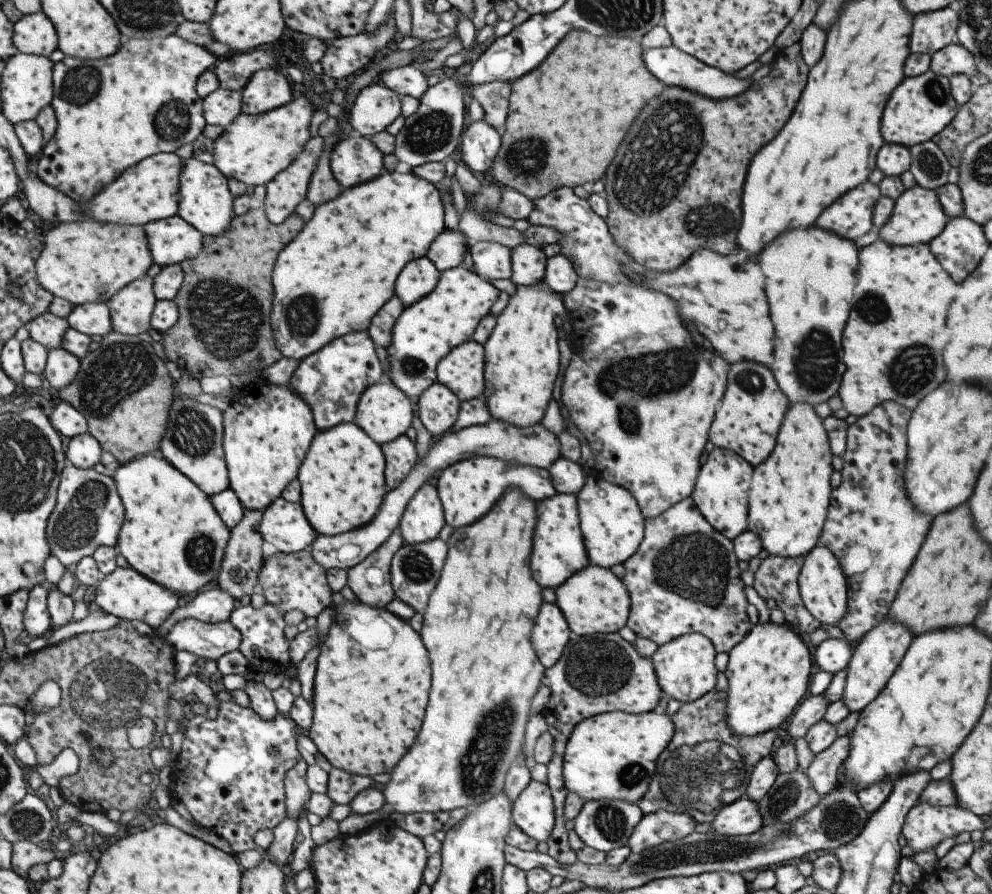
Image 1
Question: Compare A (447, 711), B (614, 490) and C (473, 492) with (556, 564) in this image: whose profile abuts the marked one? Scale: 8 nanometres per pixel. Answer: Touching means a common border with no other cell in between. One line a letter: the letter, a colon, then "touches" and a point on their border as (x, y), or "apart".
A: touches (530, 554)
B: touches (579, 530)
C: touches (548, 497)

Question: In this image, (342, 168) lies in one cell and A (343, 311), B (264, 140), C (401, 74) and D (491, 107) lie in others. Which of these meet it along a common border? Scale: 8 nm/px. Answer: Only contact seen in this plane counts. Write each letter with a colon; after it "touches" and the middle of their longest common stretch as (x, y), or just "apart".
A: touches (364, 181)
B: apart
C: apart
D: apart

